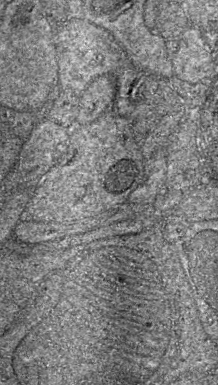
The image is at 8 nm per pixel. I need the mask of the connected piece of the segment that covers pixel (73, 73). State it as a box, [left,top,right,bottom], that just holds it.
[57,18,144,117]

